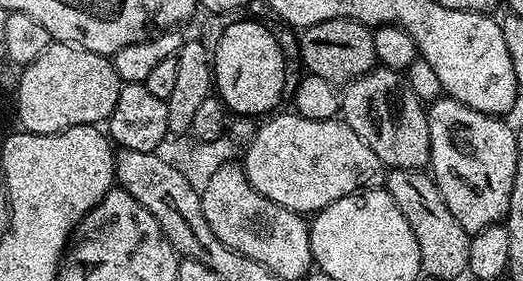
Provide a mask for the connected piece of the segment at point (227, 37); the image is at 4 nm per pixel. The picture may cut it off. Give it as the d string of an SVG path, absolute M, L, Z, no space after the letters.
M246 19L226 26L212 50L212 64L217 96L231 114L257 118L258 113L269 114L279 108L286 89L286 57L268 26Z

